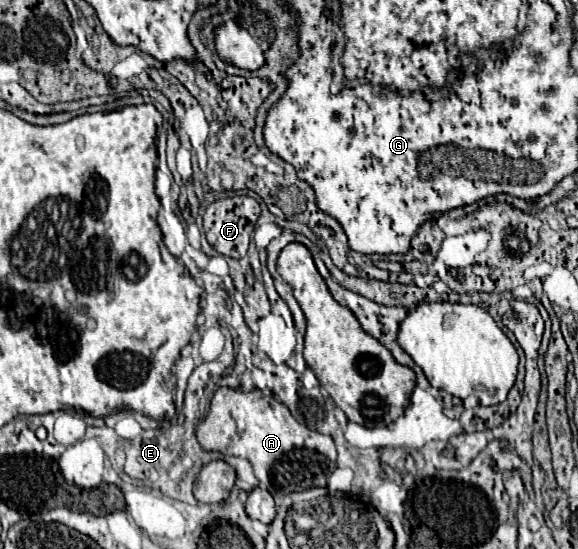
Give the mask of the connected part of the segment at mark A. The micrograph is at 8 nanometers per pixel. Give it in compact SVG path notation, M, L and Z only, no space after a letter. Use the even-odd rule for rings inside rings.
M218 388L208 416L196 428L196 438L204 450L250 460L260 486L278 496L326 486L328 476L336 468L334 440L316 430L308 430L284 404L272 396L264 396L260 390L244 394L232 388Z

